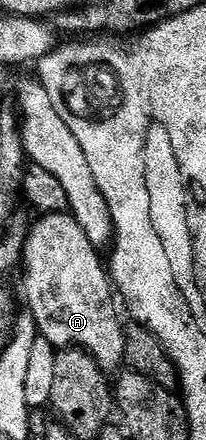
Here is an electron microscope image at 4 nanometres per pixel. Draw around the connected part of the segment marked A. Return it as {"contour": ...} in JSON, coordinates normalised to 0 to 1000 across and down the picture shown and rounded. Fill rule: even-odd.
{"contour":[[[340,480],[262,482],[233,491],[189,491],[175,502],[170,511],[155,507],[146,516],[136,516],[131,548],[112,552],[112,589],[102,593],[102,620],[112,618],[112,673],[131,680],[131,691],[121,691],[126,707],[146,709],[150,720],[170,725],[170,739],[189,745],[189,761],[214,764],[272,795],[403,791],[481,825],[481,834],[500,839],[505,848],[573,848],[583,839],[602,834],[607,745],[592,734],[578,739],[578,709],[558,702],[558,682],[568,691],[568,673],[549,661],[549,639],[529,625],[524,611],[510,607],[505,593],[500,600],[481,593],[481,582],[490,582],[485,566],[461,564],[451,550],[432,550],[432,539],[417,536],[413,523],[393,523],[393,514],[374,514],[374,505]]]}

